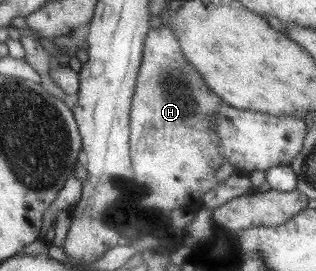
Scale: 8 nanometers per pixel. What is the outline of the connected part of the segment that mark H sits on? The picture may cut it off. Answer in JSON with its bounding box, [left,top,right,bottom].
[130,25,226,213]

